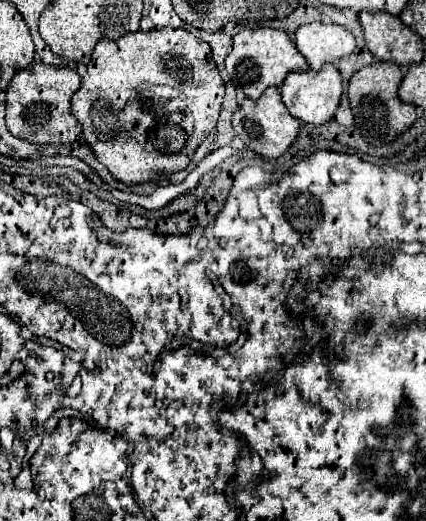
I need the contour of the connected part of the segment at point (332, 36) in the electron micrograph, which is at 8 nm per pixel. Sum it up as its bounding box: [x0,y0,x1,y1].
[293,22,355,68]

